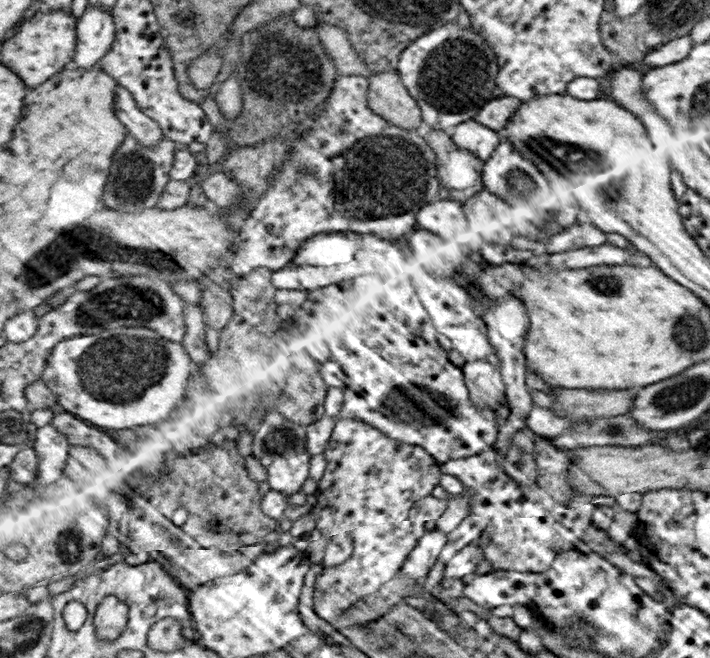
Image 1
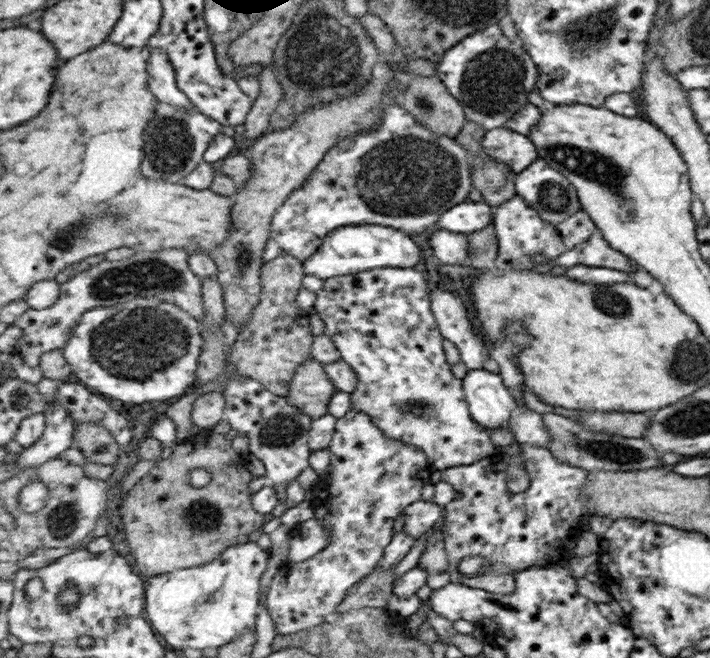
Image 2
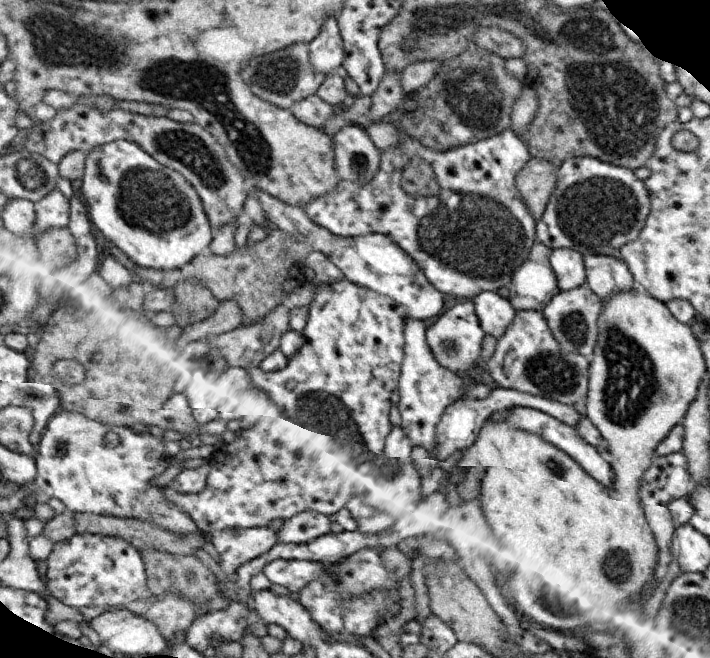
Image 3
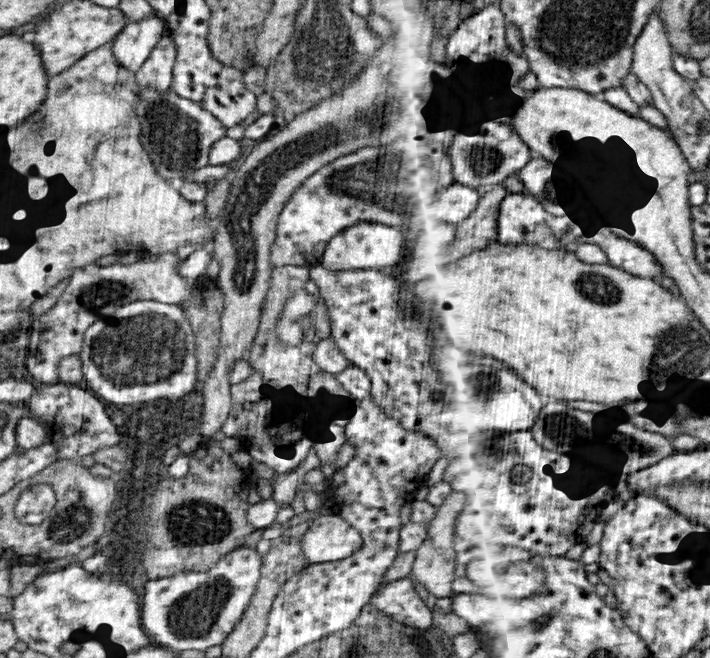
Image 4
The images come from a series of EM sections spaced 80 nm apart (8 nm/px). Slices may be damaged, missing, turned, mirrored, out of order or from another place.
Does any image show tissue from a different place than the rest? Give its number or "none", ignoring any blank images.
none

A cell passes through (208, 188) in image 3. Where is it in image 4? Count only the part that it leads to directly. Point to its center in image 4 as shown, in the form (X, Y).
(95, 294)

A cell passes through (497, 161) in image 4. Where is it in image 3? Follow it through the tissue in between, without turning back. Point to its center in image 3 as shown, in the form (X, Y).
(567, 266)

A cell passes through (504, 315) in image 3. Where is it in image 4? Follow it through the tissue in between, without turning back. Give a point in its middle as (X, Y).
(457, 202)

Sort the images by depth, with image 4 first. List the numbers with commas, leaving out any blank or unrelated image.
4, 2, 1, 3

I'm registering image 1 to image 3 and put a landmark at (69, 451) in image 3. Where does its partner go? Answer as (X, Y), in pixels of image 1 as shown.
(225, 616)

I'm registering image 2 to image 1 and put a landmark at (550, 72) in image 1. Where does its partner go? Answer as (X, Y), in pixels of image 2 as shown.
(590, 85)

